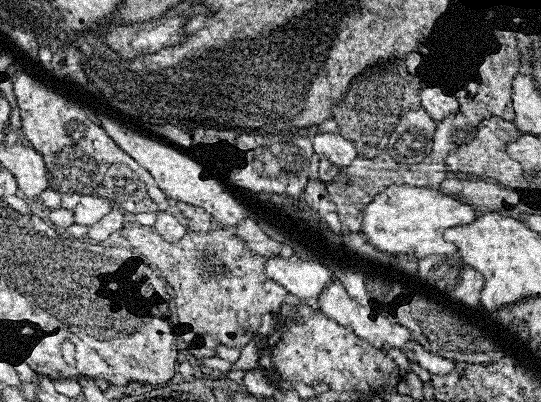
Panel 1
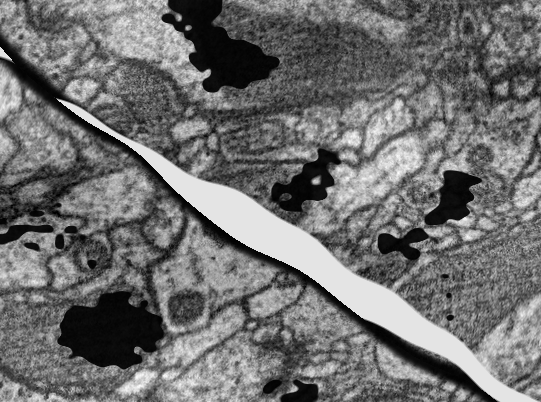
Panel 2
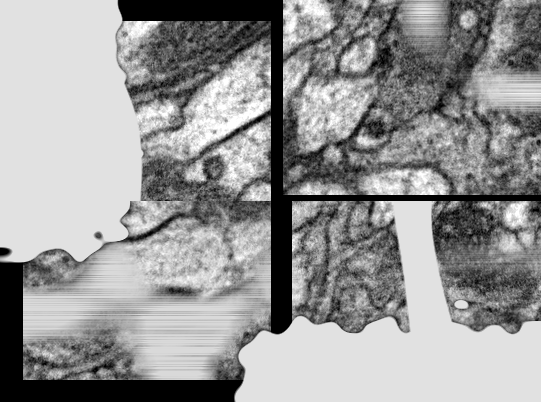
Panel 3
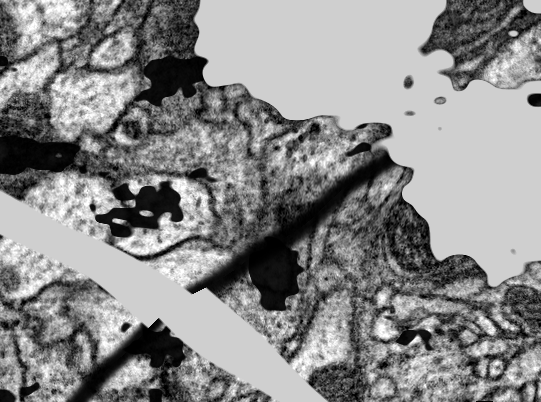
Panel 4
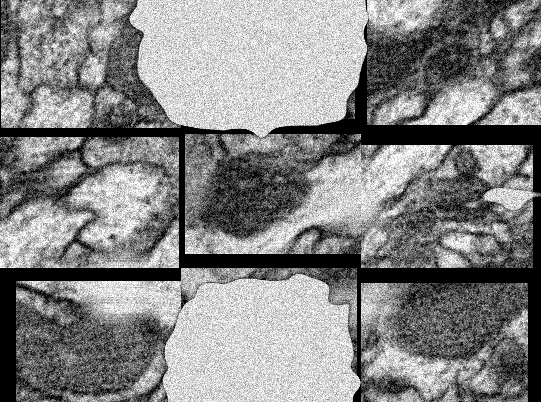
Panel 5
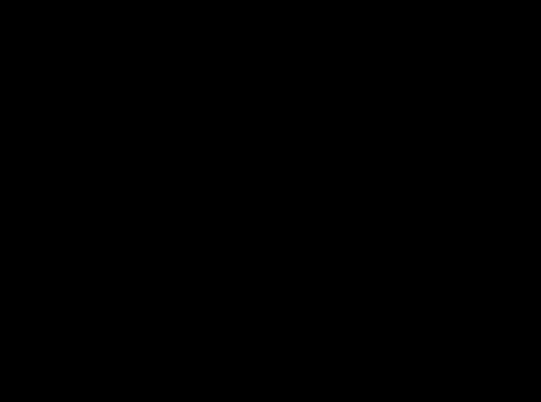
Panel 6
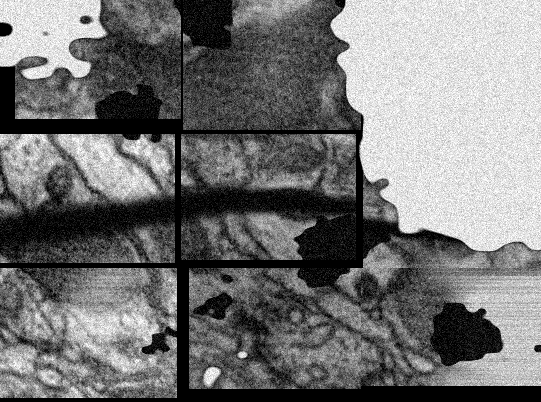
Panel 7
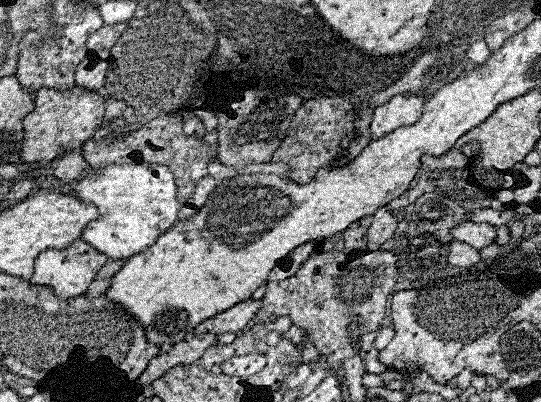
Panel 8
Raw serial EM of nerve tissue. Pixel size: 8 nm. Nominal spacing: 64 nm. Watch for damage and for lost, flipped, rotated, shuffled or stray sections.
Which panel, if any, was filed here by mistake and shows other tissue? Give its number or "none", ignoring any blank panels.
none

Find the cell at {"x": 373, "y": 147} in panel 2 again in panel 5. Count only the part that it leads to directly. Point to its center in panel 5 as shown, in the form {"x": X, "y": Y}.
{"x": 411, "y": 104}

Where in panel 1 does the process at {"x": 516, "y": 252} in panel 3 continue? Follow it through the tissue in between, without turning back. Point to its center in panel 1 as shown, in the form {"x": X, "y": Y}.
{"x": 100, "y": 232}

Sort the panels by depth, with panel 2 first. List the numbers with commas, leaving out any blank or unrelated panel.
2, 1, 7, 5, 8, 3, 4

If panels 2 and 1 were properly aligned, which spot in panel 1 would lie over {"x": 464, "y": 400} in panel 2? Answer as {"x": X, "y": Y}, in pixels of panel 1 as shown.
{"x": 92, "y": 401}

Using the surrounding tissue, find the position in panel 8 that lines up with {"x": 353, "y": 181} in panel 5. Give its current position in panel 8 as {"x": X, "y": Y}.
{"x": 348, "y": 196}

